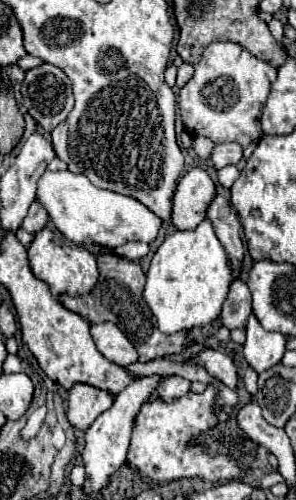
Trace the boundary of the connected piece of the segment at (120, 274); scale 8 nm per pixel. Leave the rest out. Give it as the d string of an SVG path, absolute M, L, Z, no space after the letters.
M113 253L99 255L99 283L89 295L61 295L61 303L81 315L89 323L103 323L111 321L127 333L129 341L135 345L137 353L141 355L139 361L149 361L149 359L159 359L163 355L173 355L183 351L187 345L191 345L191 339L187 337L185 331L179 331L175 335L165 335L157 329L153 313L147 309L147 303L143 301L143 287L145 287L145 273L139 263L133 263L129 259L117 257Z

